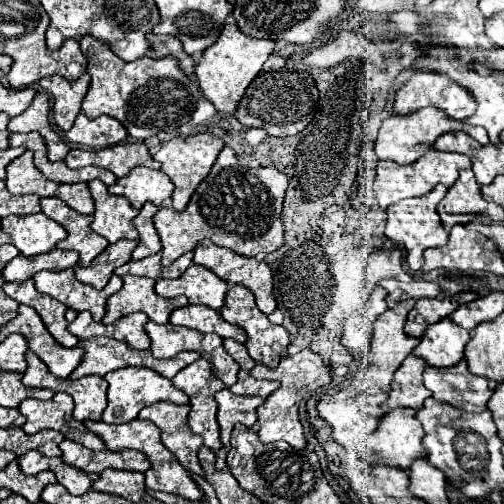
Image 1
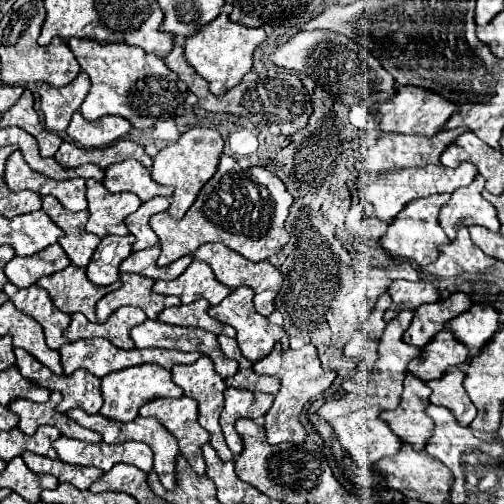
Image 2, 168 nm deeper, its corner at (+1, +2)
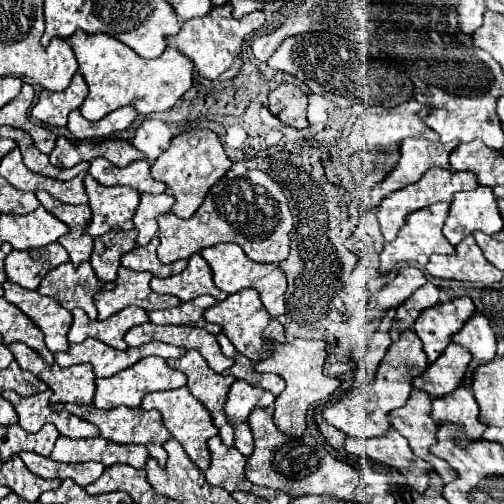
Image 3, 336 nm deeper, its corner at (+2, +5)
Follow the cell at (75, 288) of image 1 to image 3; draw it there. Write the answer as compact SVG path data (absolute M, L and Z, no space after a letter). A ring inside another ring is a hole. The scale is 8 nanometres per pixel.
M63 263L57 269L49 271L41 285L39 293L49 295L61 303L67 311L73 309L83 309L89 319L97 319L97 309L95 309L95 293L101 291L105 283L101 283L89 263L81 263L79 267L73 267L71 263Z

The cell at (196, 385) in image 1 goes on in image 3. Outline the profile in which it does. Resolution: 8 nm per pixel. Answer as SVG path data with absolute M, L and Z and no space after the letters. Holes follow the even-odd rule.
M187 351L179 359L169 359L167 365L187 375L187 389L195 399L203 403L203 407L211 413L213 425L217 427L217 435L227 447L233 447L233 427L229 425L223 403L227 399L227 391L235 381L229 375L219 375L209 369L207 361L195 351Z

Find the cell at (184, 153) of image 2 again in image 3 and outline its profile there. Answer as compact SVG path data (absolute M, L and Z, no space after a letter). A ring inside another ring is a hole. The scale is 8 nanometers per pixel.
M191 129L185 133L179 133L167 151L163 151L151 165L151 177L155 181L165 183L175 197L173 213L181 219L189 219L199 205L203 203L205 193L213 187L213 183L223 177L231 167L229 157L225 155L225 149L211 129Z

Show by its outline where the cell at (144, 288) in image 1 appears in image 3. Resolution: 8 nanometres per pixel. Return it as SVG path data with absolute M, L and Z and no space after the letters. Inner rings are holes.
M119 267L117 271L117 285L111 291L99 291L95 295L95 307L99 311L99 319L107 319L113 313L135 305L145 311L155 311L155 309L169 309L177 307L181 301L173 295L157 295L151 291L149 281L153 275L141 273L141 271L131 271L125 267Z

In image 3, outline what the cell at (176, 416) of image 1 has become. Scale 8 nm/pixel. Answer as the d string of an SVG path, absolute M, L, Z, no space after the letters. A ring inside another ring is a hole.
M179 387L179 389L171 389L171 391L157 391L157 393L149 393L143 397L141 409L157 409L163 415L163 423L165 427L173 433L173 437L183 445L185 453L191 457L191 461L205 471L209 467L209 449L207 449L207 439L215 435L215 425L211 423L209 411L189 393L187 387Z

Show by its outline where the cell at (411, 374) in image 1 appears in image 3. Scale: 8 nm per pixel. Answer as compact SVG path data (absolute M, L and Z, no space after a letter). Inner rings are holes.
M413 389L413 395L407 399L405 407L389 413L389 421L409 441L411 451L433 465L443 483L449 483L455 477L455 471L443 459L429 453L429 447L435 443L437 425L431 419L431 399L425 395L425 391Z

